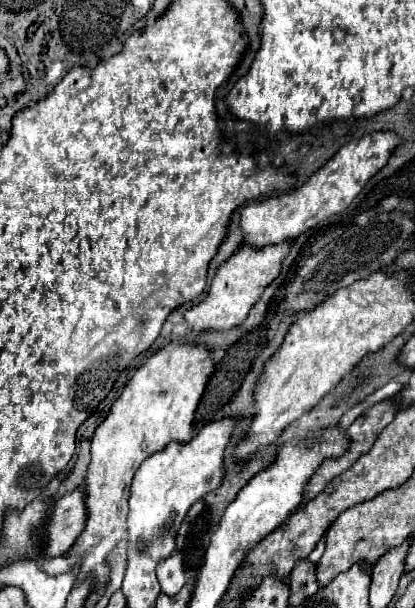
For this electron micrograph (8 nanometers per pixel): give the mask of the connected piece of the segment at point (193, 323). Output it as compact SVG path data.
M291 242L277 244L277 248L259 248L257 252L253 252L253 248L239 248L227 262L223 262L217 268L207 298L185 310L183 316L189 328L195 332L203 332L203 330L229 330L239 326L249 314L251 306L259 300L265 286L277 278L281 262L289 252L289 246Z

